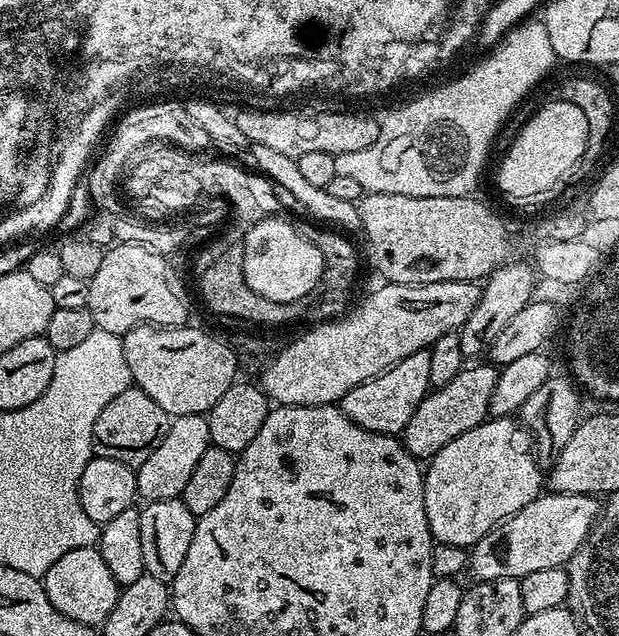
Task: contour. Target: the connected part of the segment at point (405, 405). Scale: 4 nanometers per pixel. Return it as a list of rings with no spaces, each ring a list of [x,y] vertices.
[[[427,351],[410,354],[393,368],[388,368],[364,384],[354,386],[338,401],[338,407],[344,411],[346,418],[366,430],[387,436],[403,433],[406,422],[410,422],[414,410],[430,391],[430,364],[431,358]]]

